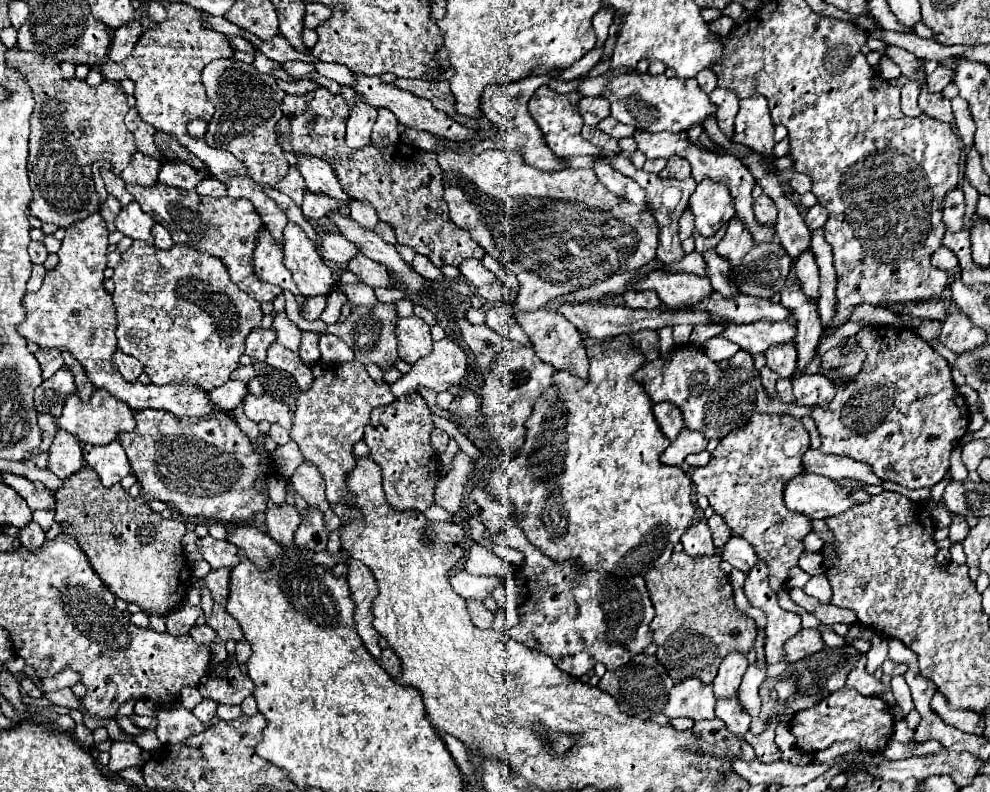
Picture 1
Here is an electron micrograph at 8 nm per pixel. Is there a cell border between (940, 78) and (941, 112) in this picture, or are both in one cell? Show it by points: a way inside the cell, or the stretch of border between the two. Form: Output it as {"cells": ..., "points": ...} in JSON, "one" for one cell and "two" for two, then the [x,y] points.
{"cells":"two","points":[[927,77],[928,91],[932,93],[942,92]]}

